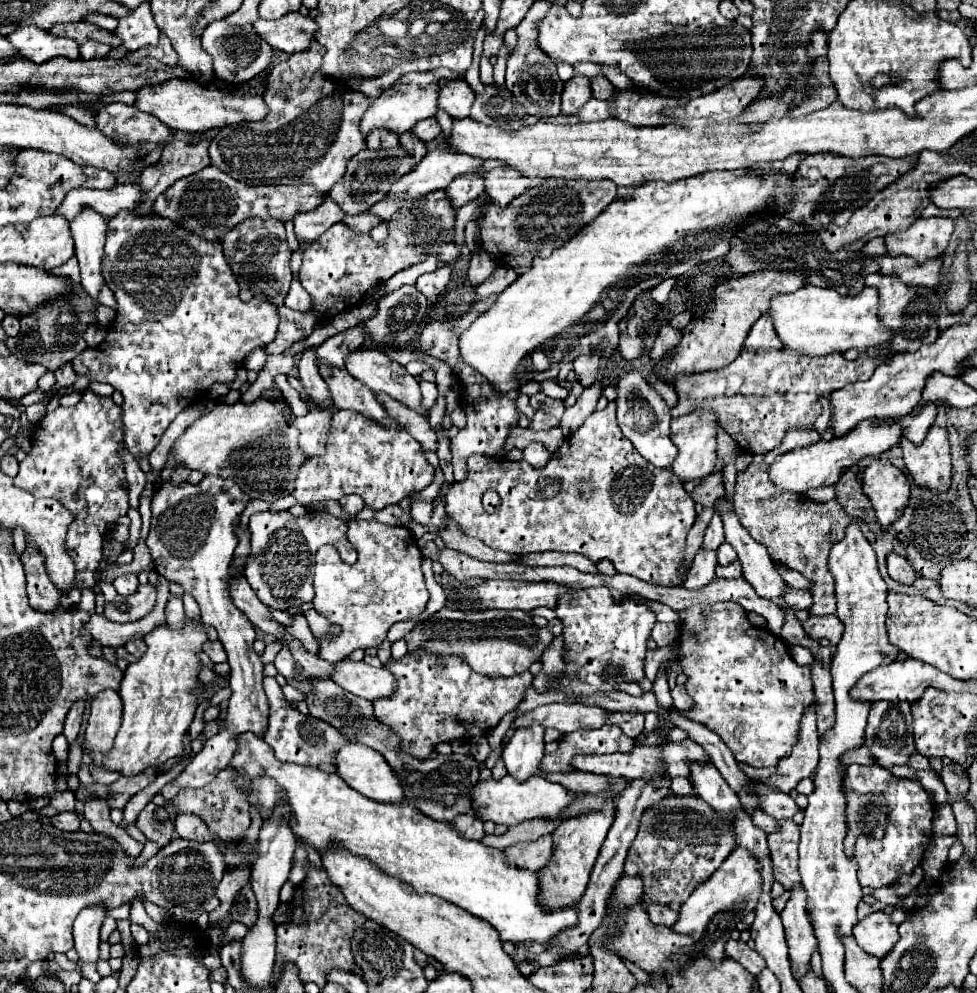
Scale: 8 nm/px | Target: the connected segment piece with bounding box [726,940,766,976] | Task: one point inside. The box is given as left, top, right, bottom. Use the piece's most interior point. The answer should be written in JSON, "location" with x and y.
{"location":[736,949]}

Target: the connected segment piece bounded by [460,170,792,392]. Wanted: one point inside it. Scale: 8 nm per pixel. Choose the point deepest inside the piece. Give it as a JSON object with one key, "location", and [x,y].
{"location":[665,229]}

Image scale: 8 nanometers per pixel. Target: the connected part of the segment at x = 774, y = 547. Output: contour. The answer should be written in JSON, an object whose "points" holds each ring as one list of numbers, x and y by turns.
{"points":[[750,464,736,478,734,490,734,512,740,518,740,524,748,530,748,534,766,546,770,558,780,562,792,570,798,570,812,582,812,598,814,606,810,610,796,612,803,623,809,616,822,616,836,612,834,598,834,578,828,572,828,552,832,544,836,544,844,536,844,528,850,524,850,518,842,510,836,500,826,504,812,502,804,494,772,494,772,482,766,474,766,464]]}

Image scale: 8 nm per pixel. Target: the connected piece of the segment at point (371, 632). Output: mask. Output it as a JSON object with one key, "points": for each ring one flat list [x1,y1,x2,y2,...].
{"points":[[352,518,348,522,348,538,358,550,358,560,352,566,336,560,334,548,320,548,316,552,314,610,324,614,332,624,342,626,338,638,318,640,320,658,328,662,340,662,356,648,378,648,392,624,418,620,428,604,428,588,420,570,422,552,408,528]]}

